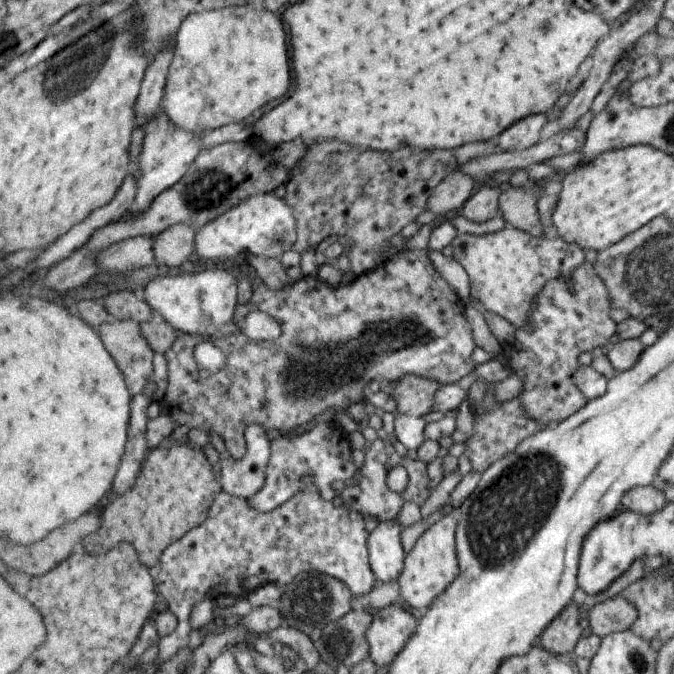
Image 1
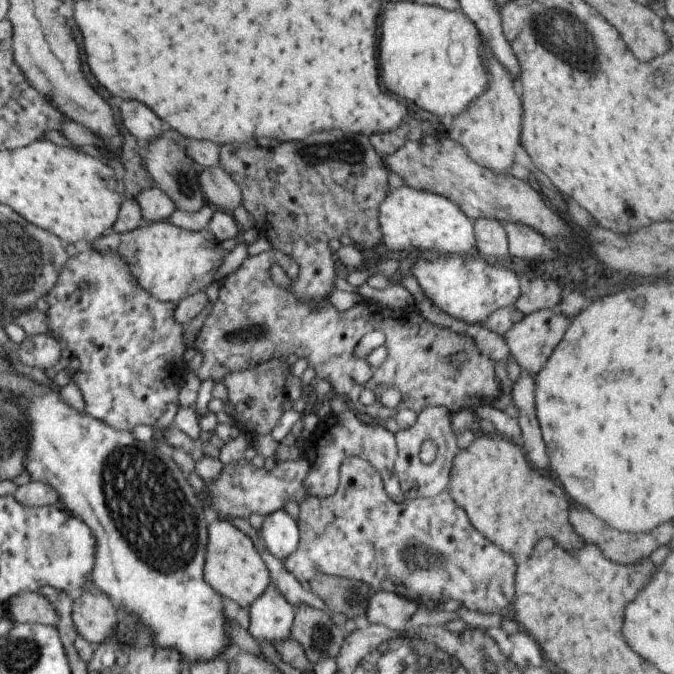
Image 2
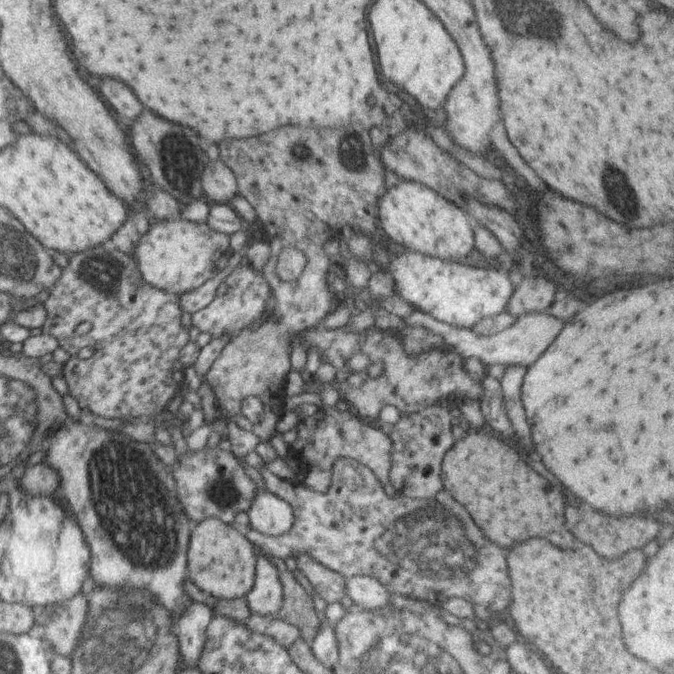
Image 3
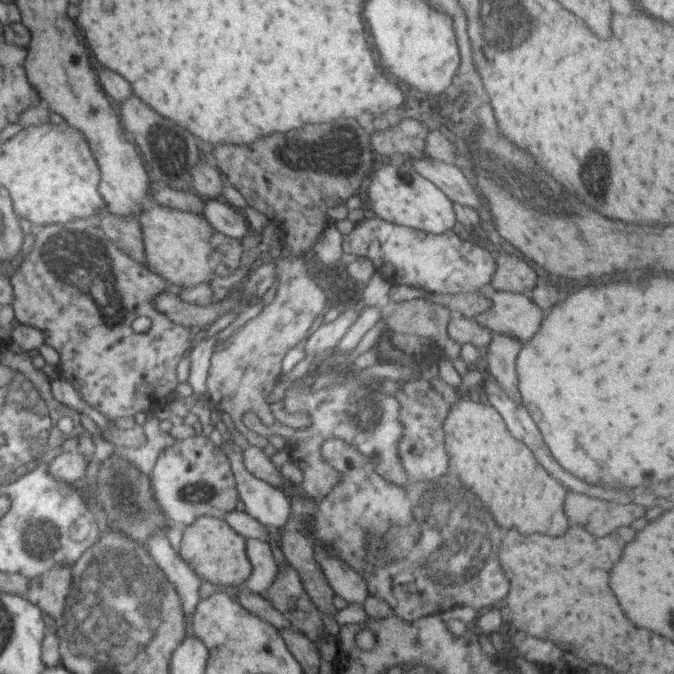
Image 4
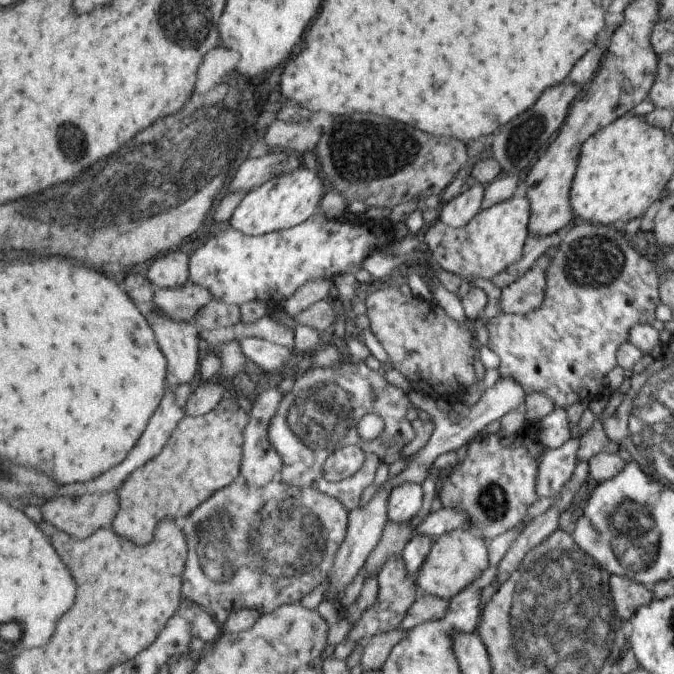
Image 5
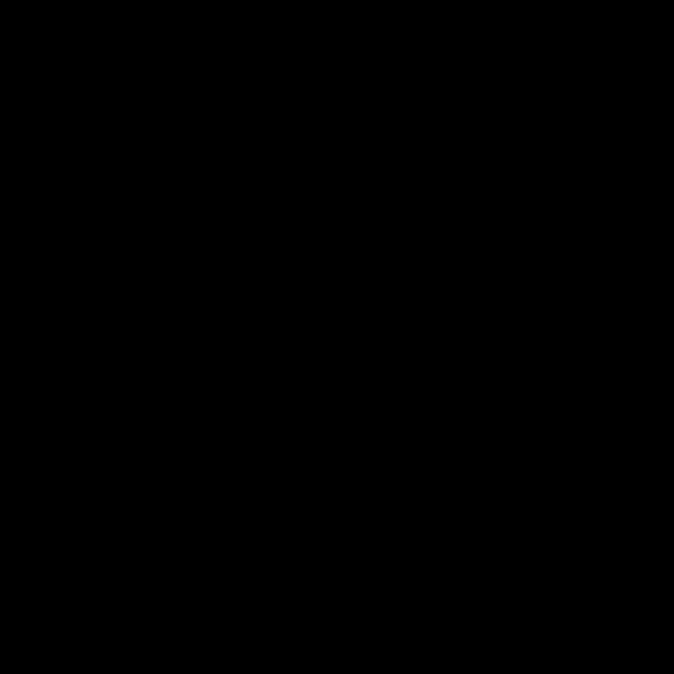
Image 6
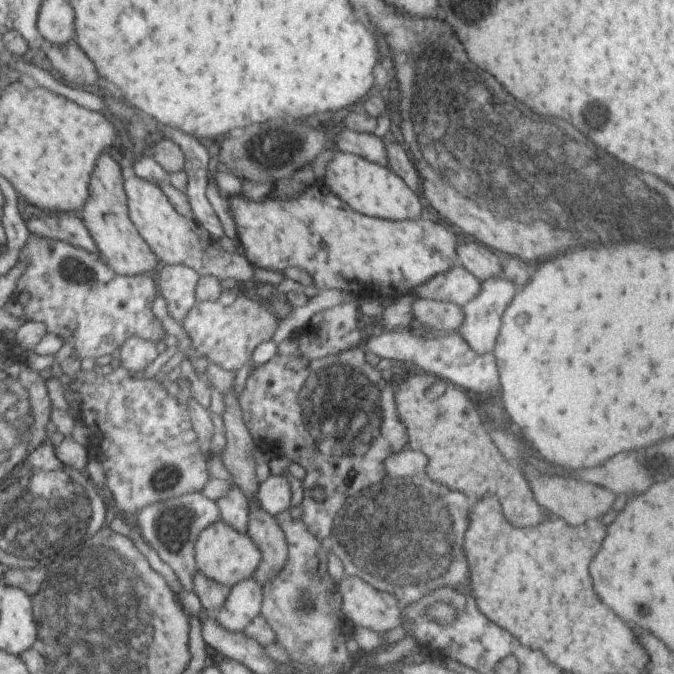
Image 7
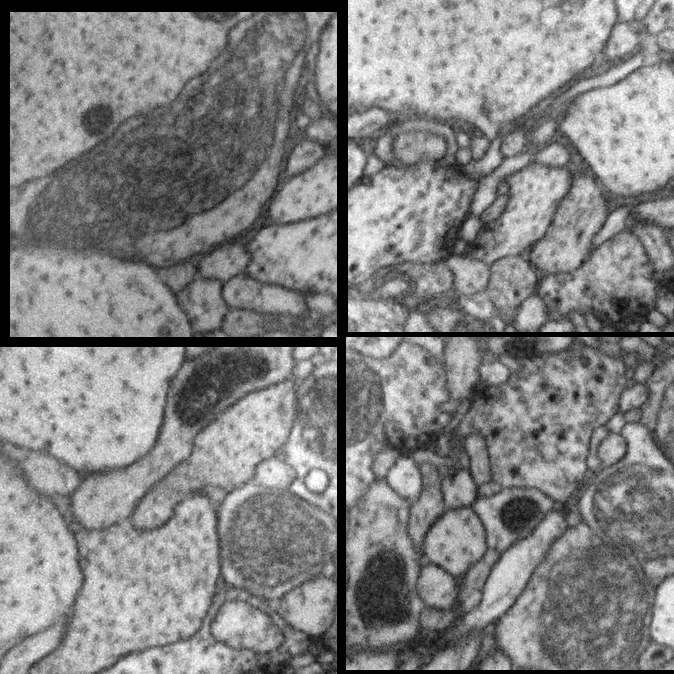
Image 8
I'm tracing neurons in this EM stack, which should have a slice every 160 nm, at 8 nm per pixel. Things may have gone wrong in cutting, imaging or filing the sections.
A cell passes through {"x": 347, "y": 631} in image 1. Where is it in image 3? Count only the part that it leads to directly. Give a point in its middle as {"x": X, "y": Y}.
{"x": 295, "y": 605}

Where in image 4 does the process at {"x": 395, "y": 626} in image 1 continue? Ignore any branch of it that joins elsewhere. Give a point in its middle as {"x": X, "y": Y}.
{"x": 262, "y": 567}

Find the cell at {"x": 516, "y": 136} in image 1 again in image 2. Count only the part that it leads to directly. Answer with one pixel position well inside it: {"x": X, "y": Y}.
{"x": 141, "y": 123}

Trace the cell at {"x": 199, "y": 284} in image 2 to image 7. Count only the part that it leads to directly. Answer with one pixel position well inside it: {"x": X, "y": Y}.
{"x": 173, "y": 240}

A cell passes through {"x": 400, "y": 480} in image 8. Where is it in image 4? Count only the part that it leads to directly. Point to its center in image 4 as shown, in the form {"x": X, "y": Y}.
{"x": 264, "y": 504}

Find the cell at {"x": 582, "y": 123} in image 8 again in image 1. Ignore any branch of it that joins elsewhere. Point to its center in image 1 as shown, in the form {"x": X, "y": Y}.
{"x": 604, "y": 200}

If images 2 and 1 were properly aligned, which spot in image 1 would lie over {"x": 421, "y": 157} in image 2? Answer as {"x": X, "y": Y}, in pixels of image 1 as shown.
{"x": 252, "y": 157}

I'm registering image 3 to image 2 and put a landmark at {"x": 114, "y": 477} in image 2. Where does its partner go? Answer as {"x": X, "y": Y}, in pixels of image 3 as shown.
{"x": 109, "y": 470}

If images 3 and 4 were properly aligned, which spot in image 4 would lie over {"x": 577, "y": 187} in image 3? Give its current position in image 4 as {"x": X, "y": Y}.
{"x": 567, "y": 190}

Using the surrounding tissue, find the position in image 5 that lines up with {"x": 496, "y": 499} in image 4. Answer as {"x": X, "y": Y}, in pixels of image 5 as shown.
{"x": 184, "y": 504}

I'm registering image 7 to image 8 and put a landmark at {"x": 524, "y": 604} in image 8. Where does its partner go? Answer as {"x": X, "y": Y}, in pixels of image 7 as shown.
{"x": 158, "y": 609}

